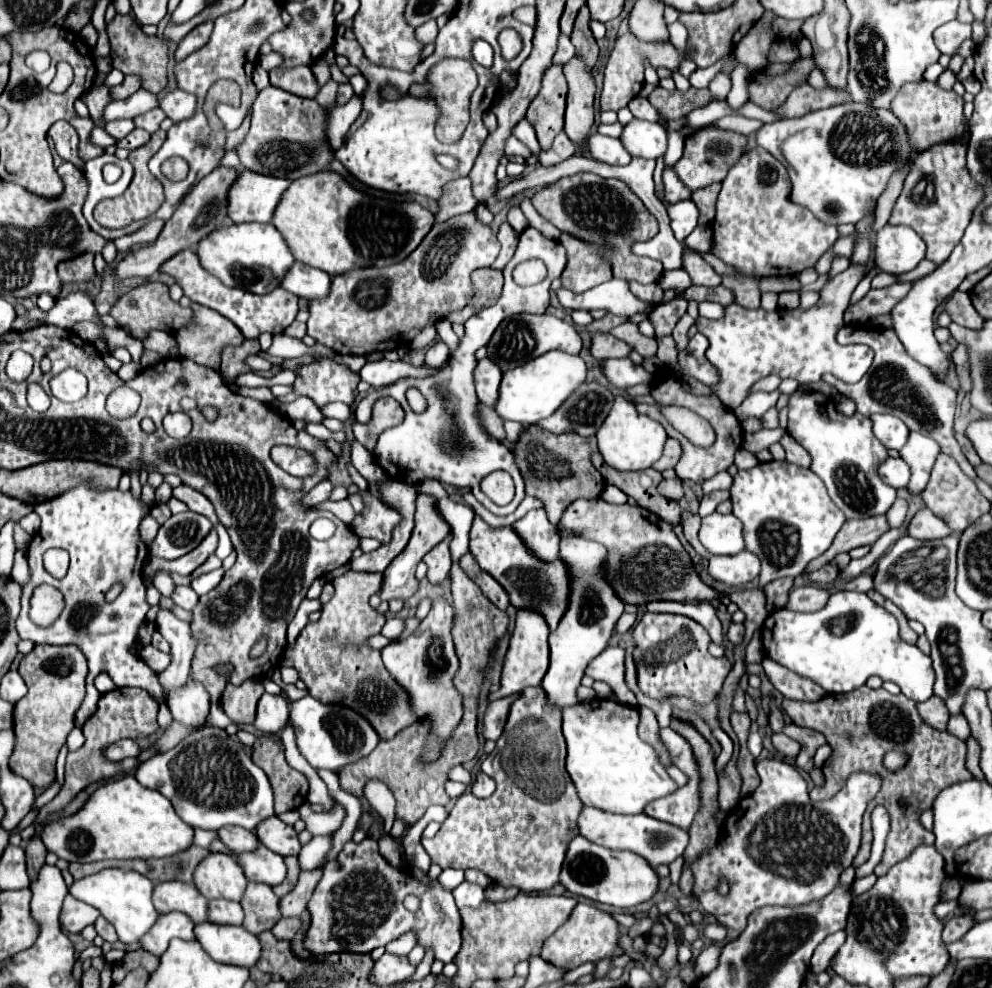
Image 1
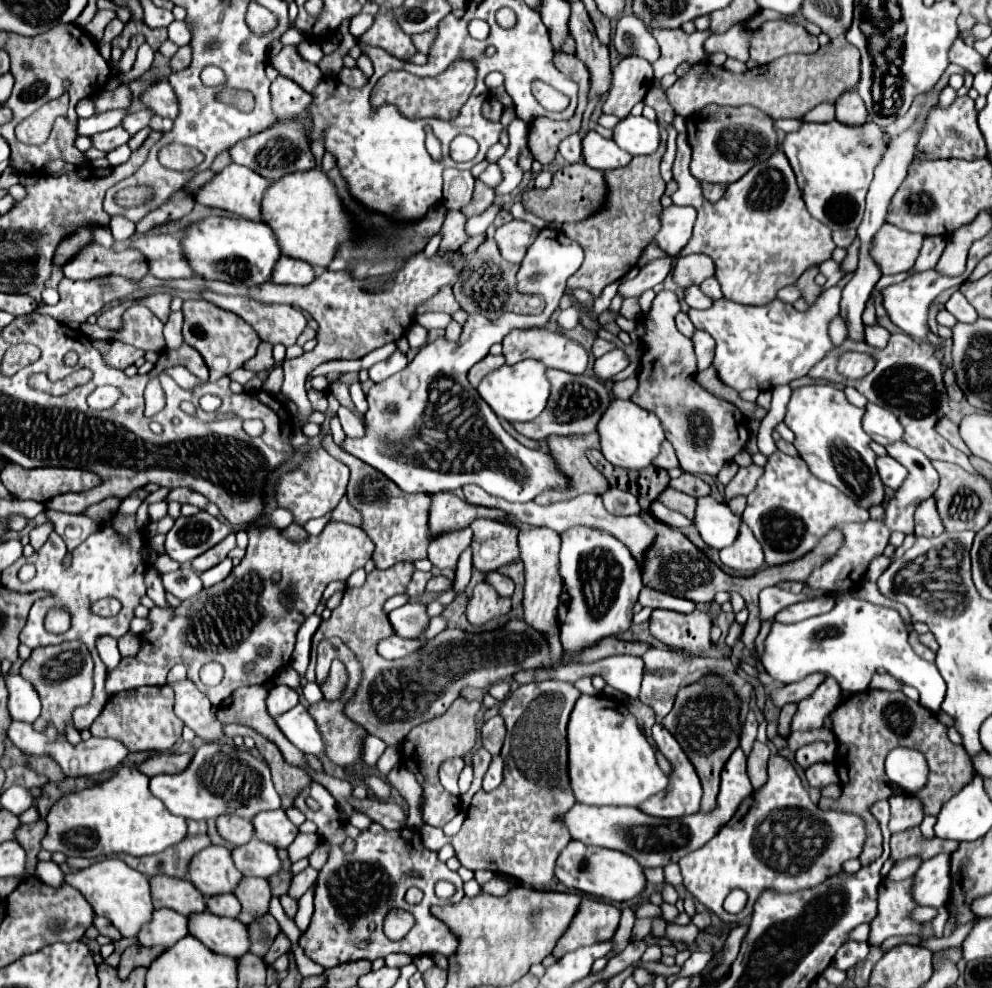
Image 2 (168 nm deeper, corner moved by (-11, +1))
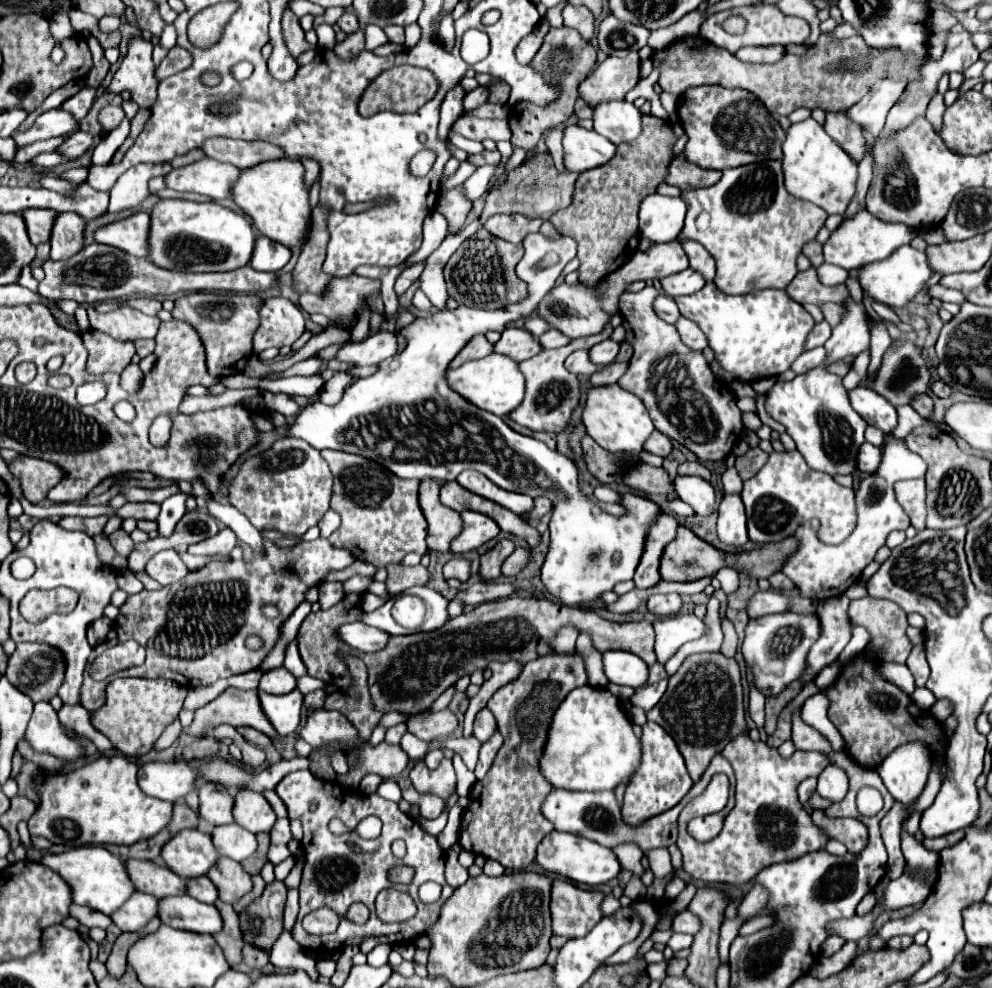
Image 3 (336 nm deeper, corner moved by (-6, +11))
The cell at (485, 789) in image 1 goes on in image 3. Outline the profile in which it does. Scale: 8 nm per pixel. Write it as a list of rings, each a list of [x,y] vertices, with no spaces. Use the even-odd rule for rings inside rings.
[[[496,732],[488,742],[482,744],[480,758],[478,758],[478,764],[476,764],[476,770],[474,770],[474,774],[476,774],[478,780],[482,780],[482,778],[486,776],[486,772],[490,770],[496,754],[498,754],[498,750],[500,750],[500,746],[502,746],[502,736],[500,736],[498,732]]]

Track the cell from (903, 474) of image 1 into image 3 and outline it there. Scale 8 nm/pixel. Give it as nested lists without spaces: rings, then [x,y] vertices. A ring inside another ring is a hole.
[[[864,442],[860,446],[860,456],[858,456],[858,464],[860,464],[860,472],[868,472],[868,474],[874,474],[878,470],[882,462],[882,450],[874,444],[868,444]]]

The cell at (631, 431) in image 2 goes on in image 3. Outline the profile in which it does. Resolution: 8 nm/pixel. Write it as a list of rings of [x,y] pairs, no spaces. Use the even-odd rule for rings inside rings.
[[[618,384],[592,388],[588,392],[588,400],[582,412],[582,422],[586,426],[586,432],[594,438],[594,442],[608,452],[642,452],[644,442],[654,430],[654,424],[642,400],[622,390]]]

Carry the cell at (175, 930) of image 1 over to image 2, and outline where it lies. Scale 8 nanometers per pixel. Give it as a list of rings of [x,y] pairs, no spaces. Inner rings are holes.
[[[169,908],[153,910],[153,918],[141,926],[137,940],[143,946],[173,946],[179,938],[187,936],[187,918]]]

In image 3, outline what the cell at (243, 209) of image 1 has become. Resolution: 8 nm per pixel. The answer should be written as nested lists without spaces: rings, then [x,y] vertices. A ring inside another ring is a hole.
[[[202,158],[184,168],[172,170],[164,176],[166,186],[178,192],[196,192],[212,200],[224,200],[232,196],[232,186],[240,176],[240,168],[214,158]]]

